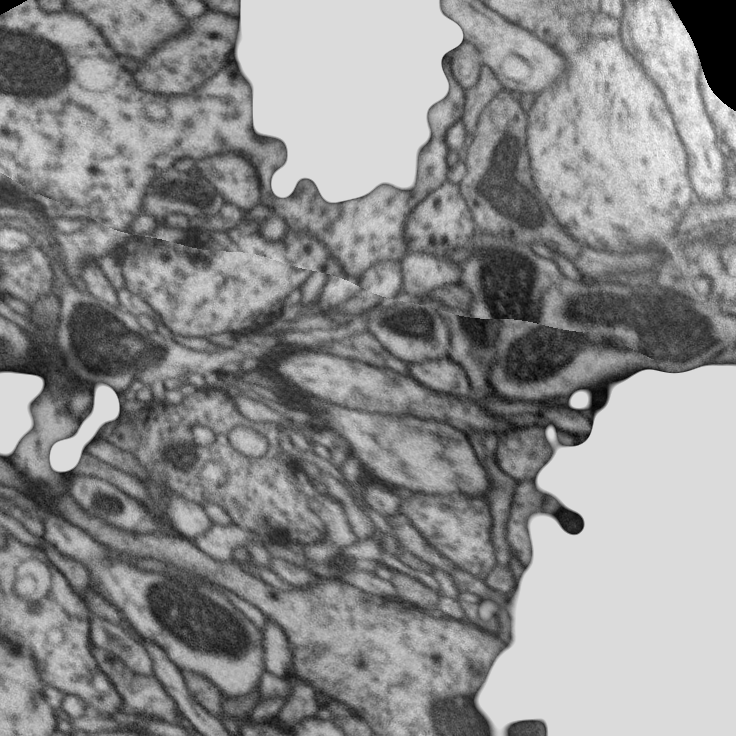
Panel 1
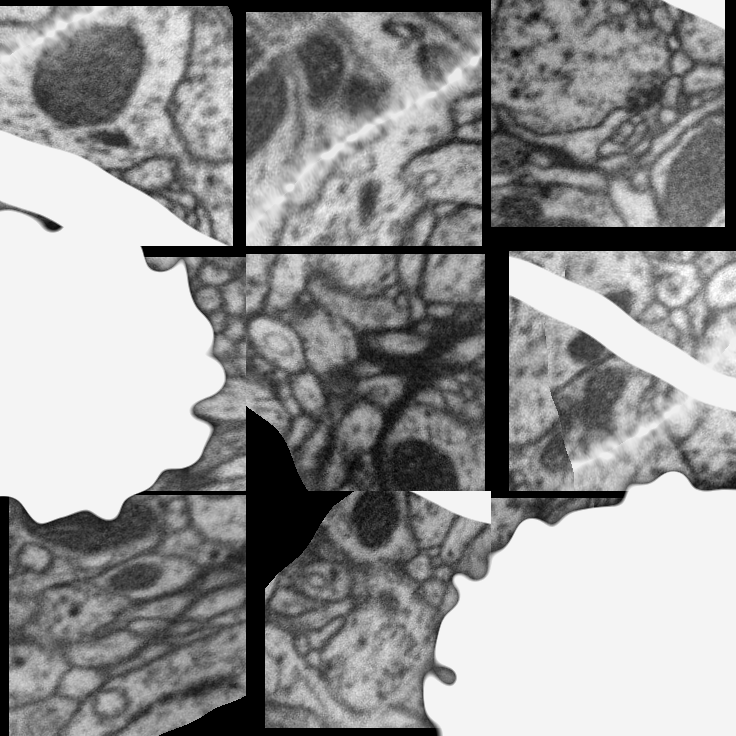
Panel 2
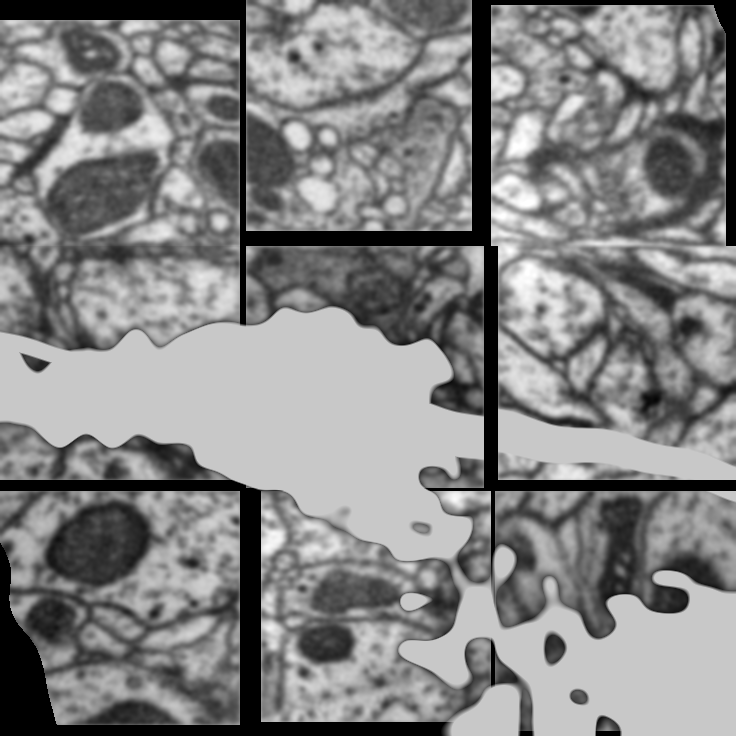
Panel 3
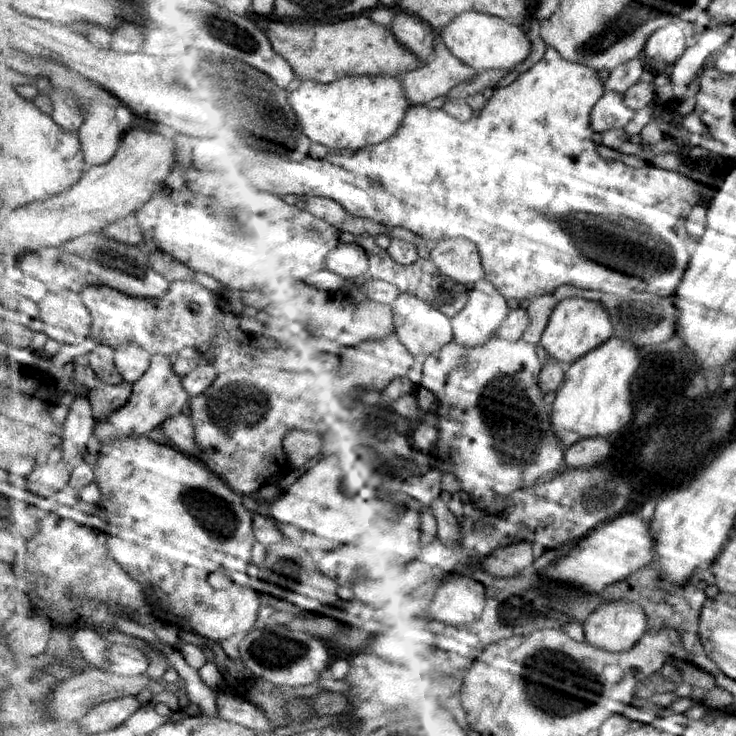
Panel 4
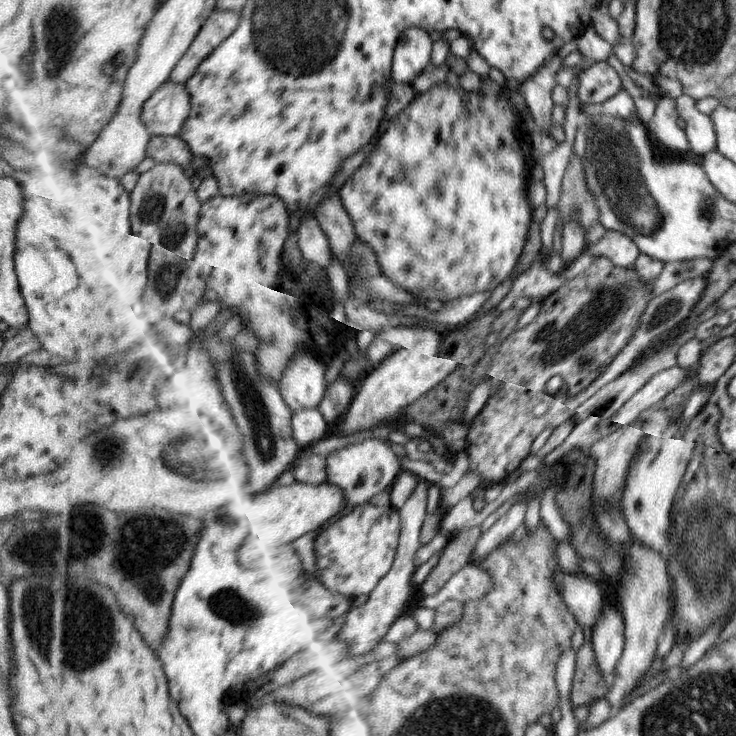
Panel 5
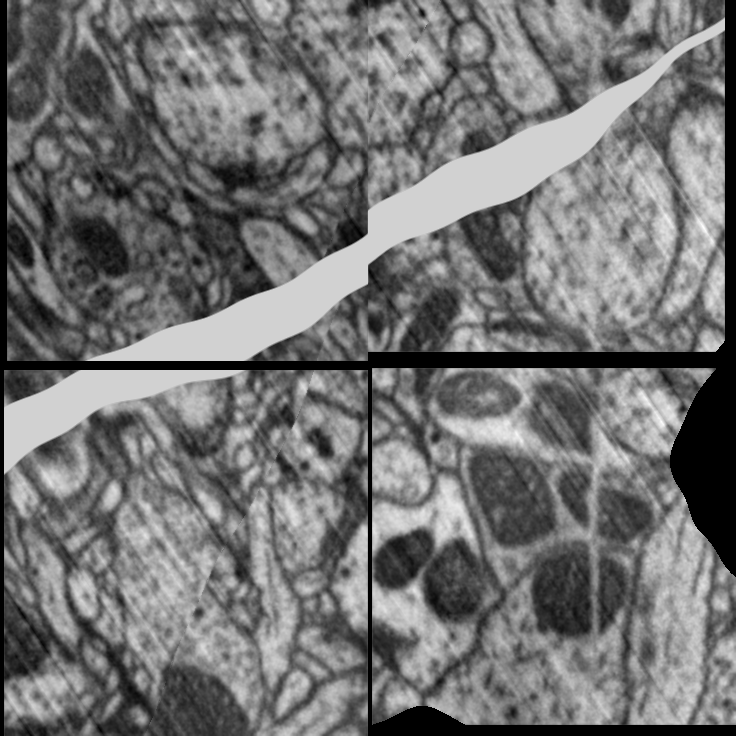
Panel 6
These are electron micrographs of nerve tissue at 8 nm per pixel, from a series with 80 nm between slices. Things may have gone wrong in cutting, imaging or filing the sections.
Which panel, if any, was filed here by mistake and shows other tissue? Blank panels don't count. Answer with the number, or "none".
4

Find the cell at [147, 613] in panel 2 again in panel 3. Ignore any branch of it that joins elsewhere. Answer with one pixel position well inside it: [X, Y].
[207, 68]

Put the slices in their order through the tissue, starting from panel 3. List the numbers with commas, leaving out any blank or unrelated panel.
3, 2, 5, 6, 1

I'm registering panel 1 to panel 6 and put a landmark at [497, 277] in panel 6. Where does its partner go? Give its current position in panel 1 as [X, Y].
[543, 225]

